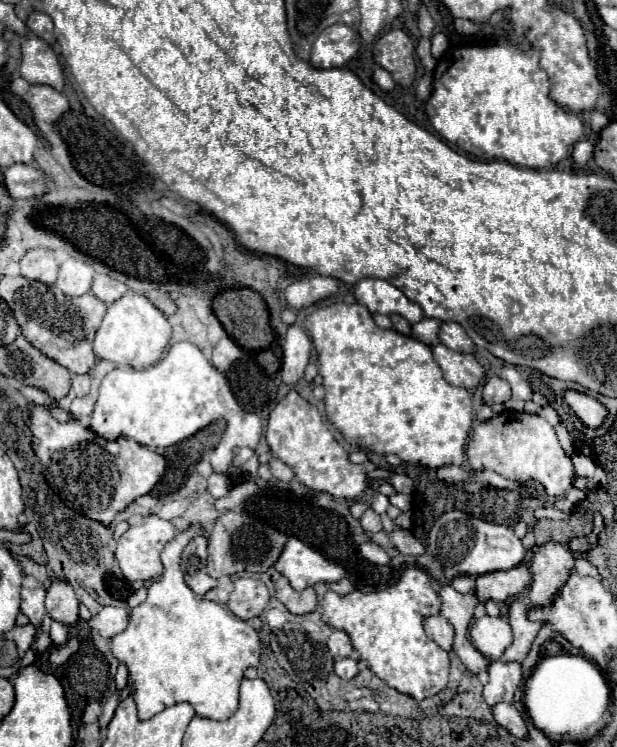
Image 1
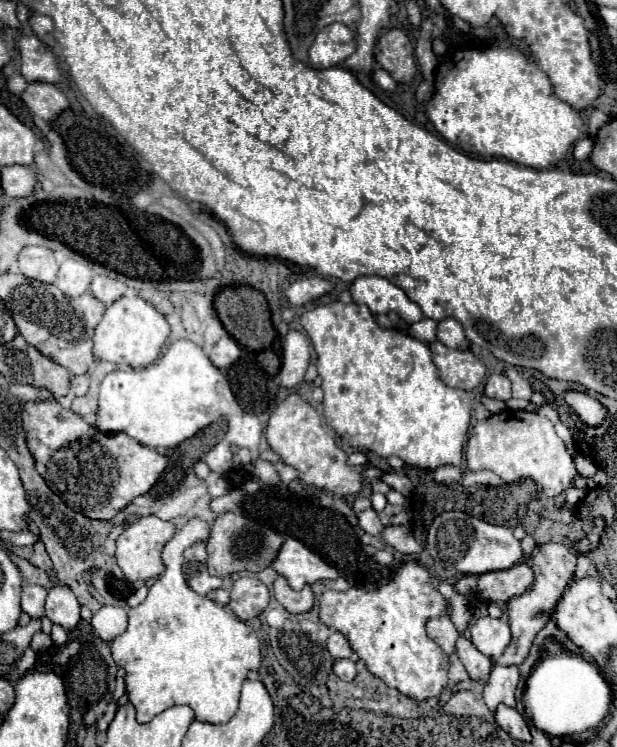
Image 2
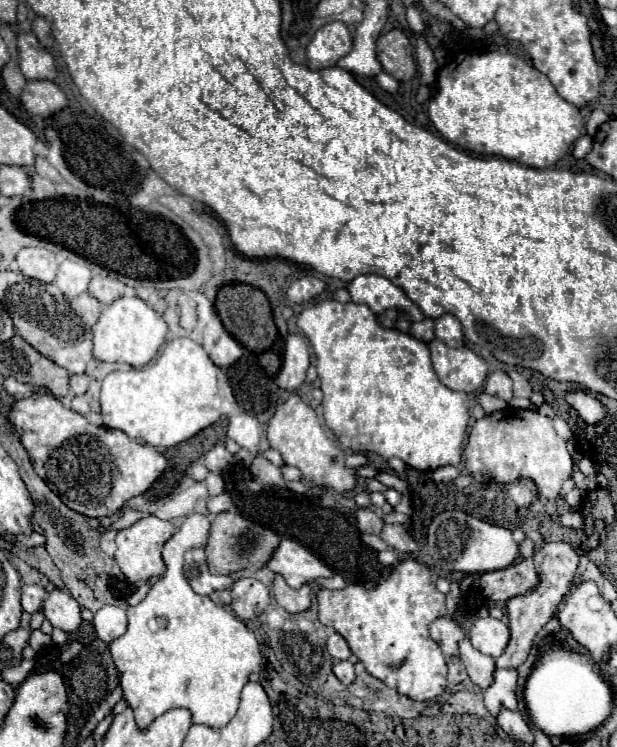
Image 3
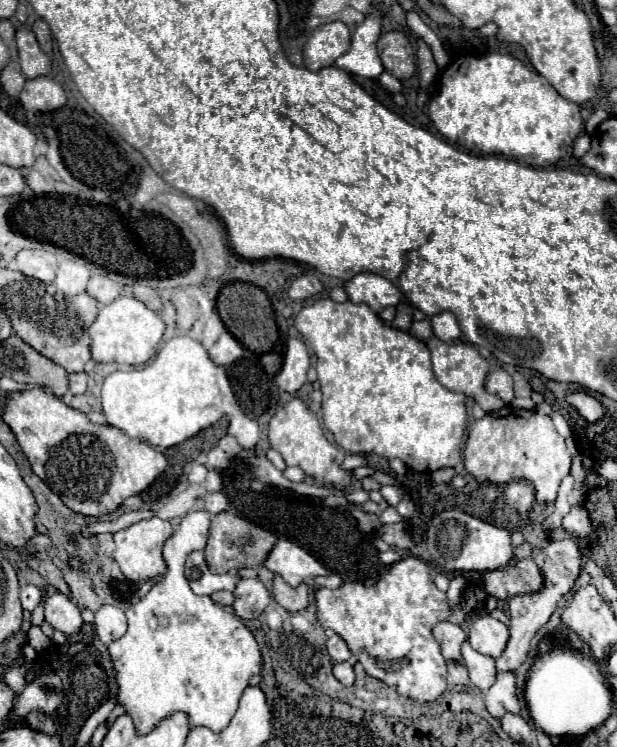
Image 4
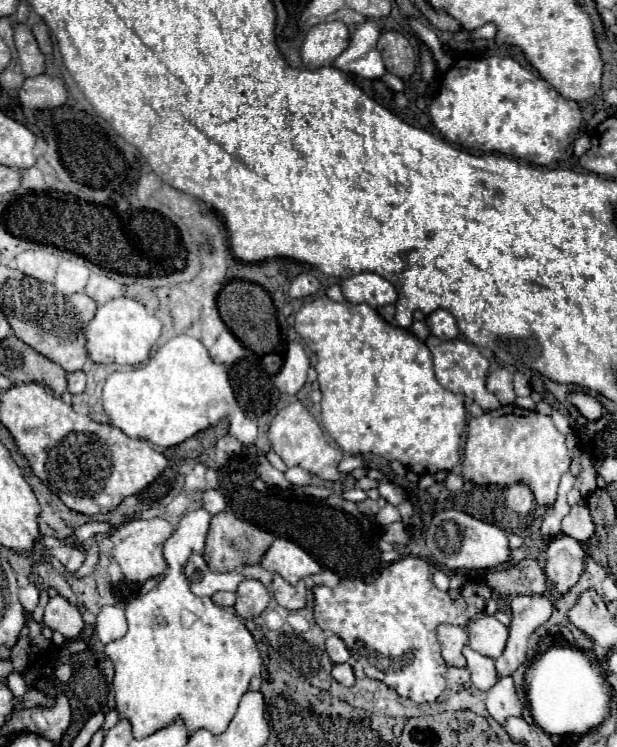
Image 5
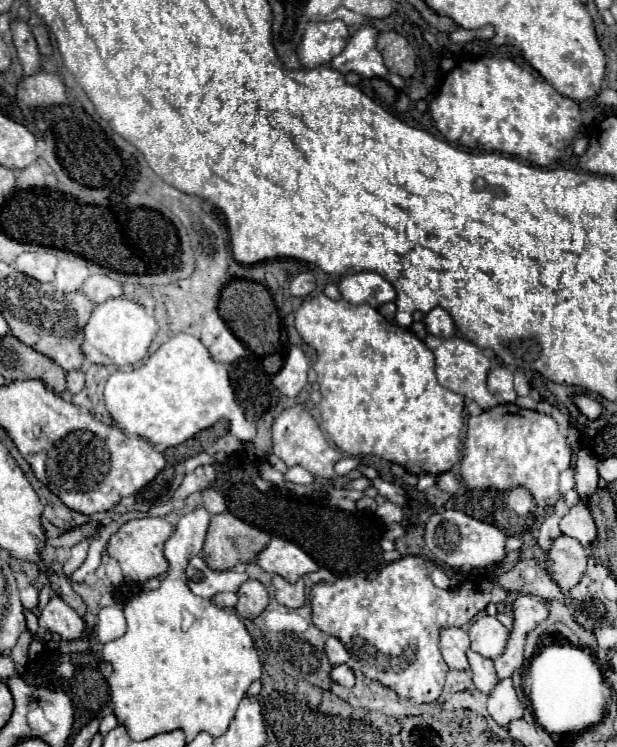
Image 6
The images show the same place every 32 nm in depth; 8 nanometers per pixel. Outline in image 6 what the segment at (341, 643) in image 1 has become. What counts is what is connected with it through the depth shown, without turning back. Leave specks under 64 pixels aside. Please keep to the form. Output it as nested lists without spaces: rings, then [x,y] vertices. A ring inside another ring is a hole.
[[[330,636],[330,638],[326,640],[326,654],[328,654],[328,658],[330,658],[330,662],[332,662],[334,666],[346,664],[346,662],[350,660],[350,654],[346,652],[344,644],[342,644],[338,638],[334,638],[334,636]]]

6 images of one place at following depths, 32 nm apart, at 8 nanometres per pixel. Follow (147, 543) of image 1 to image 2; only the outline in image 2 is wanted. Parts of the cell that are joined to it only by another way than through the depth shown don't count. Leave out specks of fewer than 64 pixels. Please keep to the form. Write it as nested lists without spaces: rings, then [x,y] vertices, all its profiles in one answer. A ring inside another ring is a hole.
[[[144,516],[140,522],[130,524],[120,538],[116,540],[116,560],[118,566],[122,568],[122,574],[126,576],[126,580],[136,582],[136,580],[150,580],[150,578],[158,578],[164,572],[164,564],[162,564],[162,548],[164,544],[176,534],[176,528],[172,522],[160,520],[158,516]]]

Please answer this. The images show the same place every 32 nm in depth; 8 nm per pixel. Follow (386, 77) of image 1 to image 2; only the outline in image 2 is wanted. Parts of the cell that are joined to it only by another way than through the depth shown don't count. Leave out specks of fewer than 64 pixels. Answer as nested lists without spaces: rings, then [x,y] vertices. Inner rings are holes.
[[[377,69],[373,73],[373,80],[375,83],[383,90],[393,92],[397,87],[397,83],[395,80],[390,76],[388,72],[383,69]]]

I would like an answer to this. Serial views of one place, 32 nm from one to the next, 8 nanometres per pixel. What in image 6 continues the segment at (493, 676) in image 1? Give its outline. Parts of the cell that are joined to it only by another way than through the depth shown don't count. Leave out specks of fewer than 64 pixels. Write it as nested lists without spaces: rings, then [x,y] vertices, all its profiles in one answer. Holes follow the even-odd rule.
[[[504,678],[496,684],[496,688],[488,694],[488,712],[500,724],[508,726],[510,720],[522,718],[522,704],[514,692],[512,678]]]

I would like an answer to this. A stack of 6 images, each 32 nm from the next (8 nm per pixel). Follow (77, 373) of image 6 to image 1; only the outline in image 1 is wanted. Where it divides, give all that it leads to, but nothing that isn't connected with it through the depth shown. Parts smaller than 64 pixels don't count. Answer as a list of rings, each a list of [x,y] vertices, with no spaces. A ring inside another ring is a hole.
[[[82,374],[82,376],[72,376],[72,392],[76,396],[86,396],[90,390],[90,376]]]

